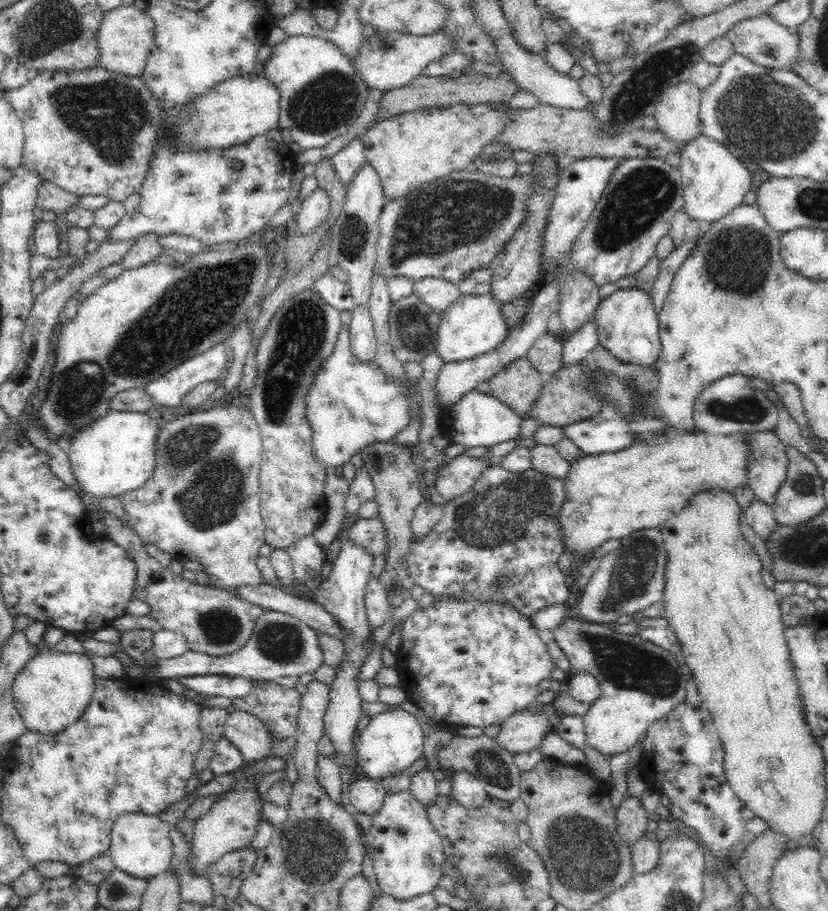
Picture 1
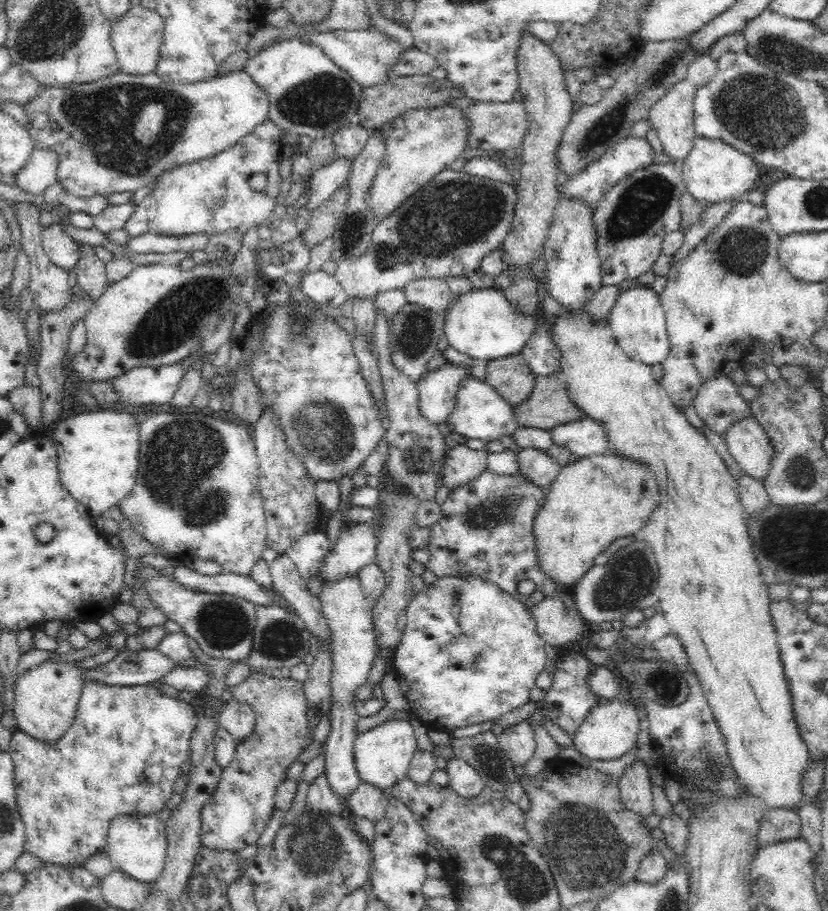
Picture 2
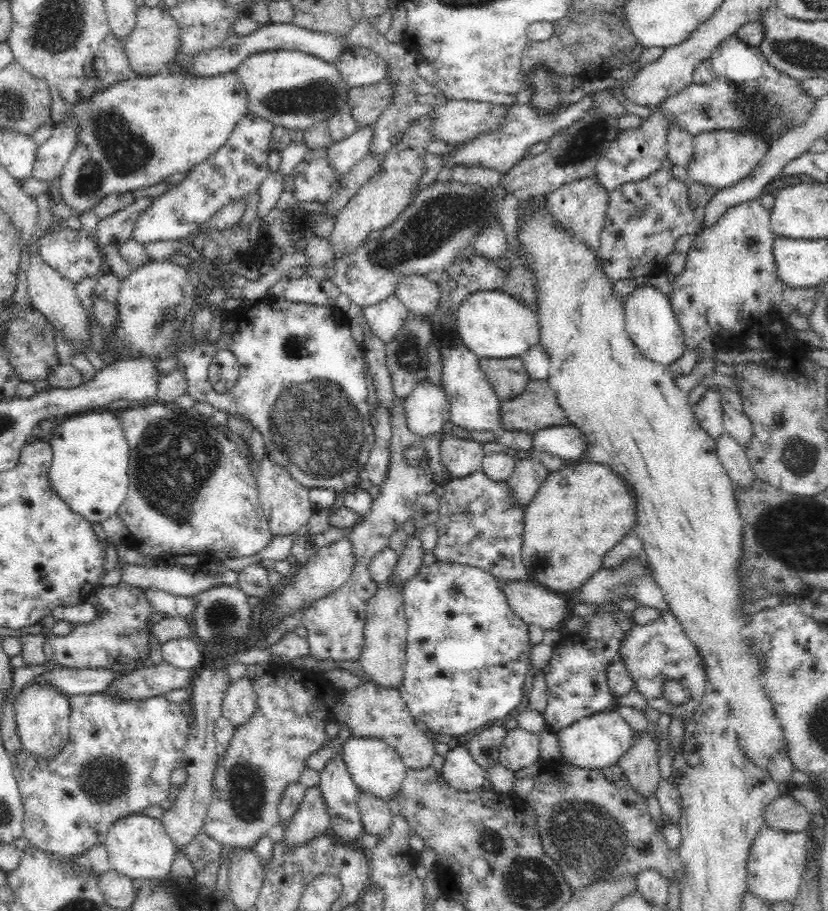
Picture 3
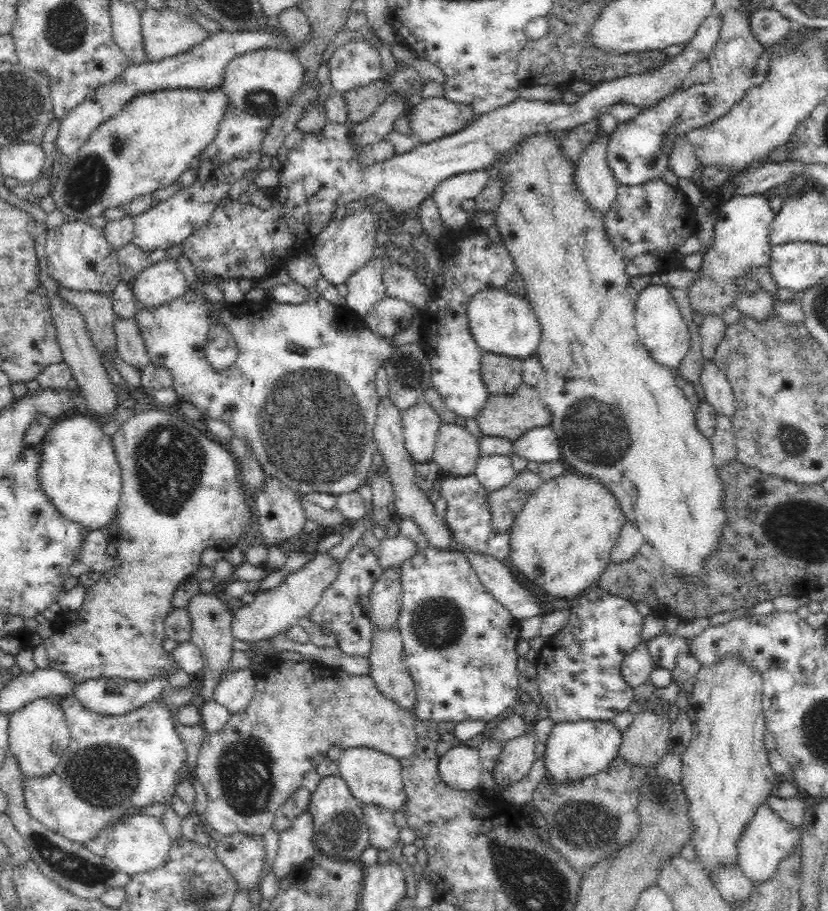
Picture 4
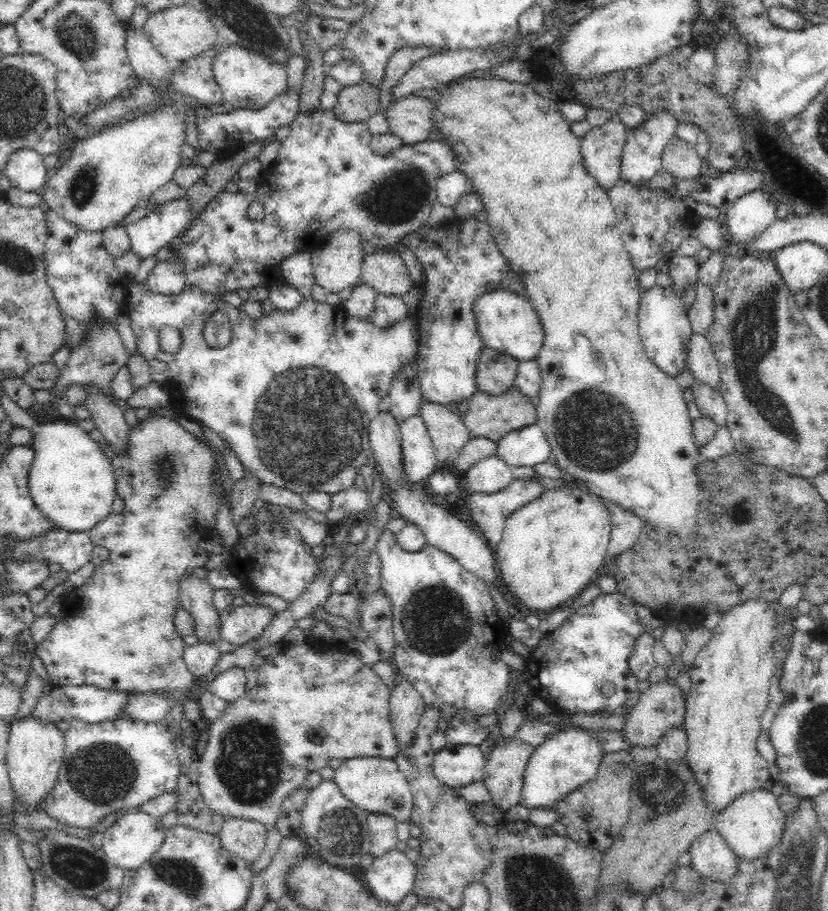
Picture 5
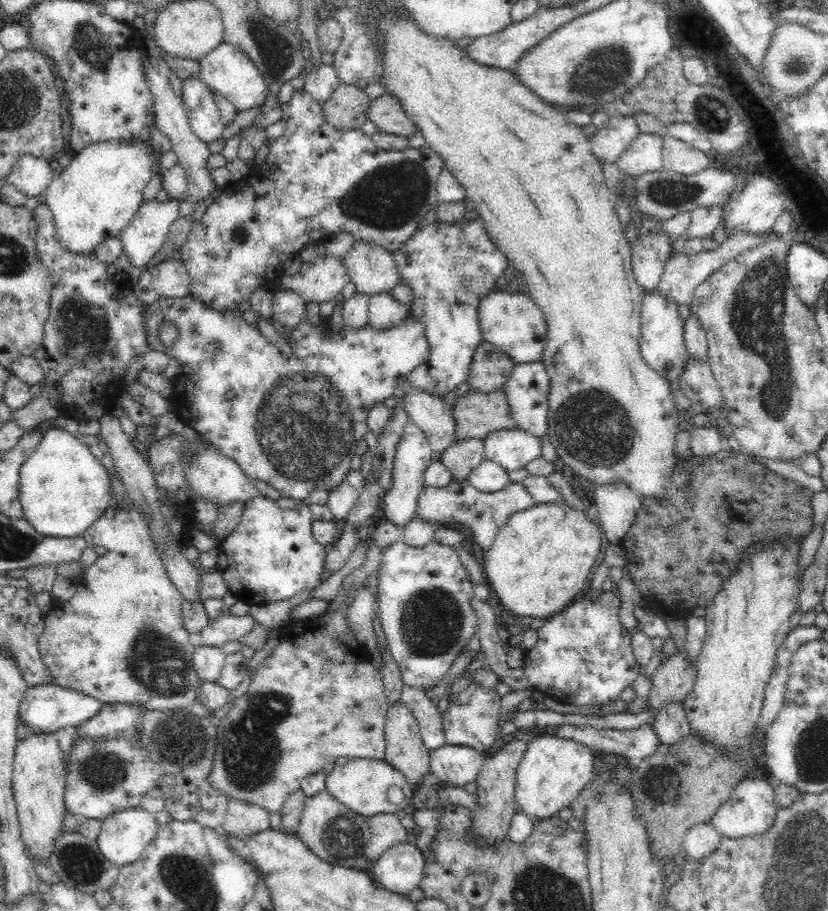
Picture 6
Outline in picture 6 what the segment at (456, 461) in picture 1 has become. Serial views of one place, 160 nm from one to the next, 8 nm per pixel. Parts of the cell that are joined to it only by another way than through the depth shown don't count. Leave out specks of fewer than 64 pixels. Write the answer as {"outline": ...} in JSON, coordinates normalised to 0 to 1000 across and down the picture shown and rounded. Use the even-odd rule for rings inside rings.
{"outline":[[[489,426],[487,447],[517,480],[524,501],[530,502],[542,490],[551,485],[551,462],[547,447],[534,436],[507,427]]]}

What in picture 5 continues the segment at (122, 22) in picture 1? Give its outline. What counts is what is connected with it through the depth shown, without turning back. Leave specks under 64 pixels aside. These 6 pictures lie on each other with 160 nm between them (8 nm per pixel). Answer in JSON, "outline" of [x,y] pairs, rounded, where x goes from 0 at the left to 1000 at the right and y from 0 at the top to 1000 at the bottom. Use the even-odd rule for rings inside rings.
{"outline":[[[227,5],[207,7],[191,13],[181,14],[173,31],[173,36],[186,49],[186,53],[207,69],[239,61],[263,46],[263,37],[254,21],[246,13]]]}

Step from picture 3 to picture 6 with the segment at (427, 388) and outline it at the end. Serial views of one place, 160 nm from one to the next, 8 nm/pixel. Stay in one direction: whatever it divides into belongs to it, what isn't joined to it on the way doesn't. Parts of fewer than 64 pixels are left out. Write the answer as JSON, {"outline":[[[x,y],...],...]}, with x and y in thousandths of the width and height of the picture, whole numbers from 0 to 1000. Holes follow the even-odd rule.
{"outline":[[[493,460],[477,494],[473,533],[469,540],[465,540],[464,544],[465,569],[476,575],[481,575],[483,580],[488,575],[493,575],[494,571],[504,569],[504,549],[513,532],[512,517],[516,516],[524,503],[527,501],[522,496],[517,480],[499,461]]]}

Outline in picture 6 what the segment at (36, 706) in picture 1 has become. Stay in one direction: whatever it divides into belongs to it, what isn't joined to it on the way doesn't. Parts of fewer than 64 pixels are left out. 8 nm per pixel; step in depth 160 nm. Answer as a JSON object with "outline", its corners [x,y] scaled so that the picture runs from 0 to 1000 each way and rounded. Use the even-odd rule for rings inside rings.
{"outline":[[[36,804],[24,812],[18,819],[16,832],[16,873],[21,885],[21,895],[24,901],[27,923],[34,930],[37,943],[56,944],[60,935],[65,933],[66,923],[74,918],[75,899],[80,894],[79,865],[80,846],[77,830],[72,824],[70,811],[63,804],[48,805]]]}

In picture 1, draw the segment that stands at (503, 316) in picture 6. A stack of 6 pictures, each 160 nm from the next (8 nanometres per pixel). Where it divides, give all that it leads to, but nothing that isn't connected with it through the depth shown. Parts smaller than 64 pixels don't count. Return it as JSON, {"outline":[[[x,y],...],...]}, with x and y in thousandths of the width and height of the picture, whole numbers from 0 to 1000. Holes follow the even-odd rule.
{"outline":[[[592,321],[580,325],[570,322],[559,323],[531,345],[525,386],[537,400],[569,395],[601,381],[604,375],[614,369],[614,364],[606,348],[605,334],[597,330],[597,324],[592,324]]]}

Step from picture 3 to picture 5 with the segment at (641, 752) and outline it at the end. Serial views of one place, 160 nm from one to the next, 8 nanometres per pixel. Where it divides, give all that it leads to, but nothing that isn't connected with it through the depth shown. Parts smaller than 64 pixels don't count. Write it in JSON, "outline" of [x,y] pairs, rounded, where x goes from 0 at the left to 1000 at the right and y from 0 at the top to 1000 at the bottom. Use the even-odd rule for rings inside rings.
{"outline":[[[807,748],[786,751],[766,773],[749,801],[761,820],[792,820],[803,806],[814,798],[826,795],[829,773],[819,752]]]}

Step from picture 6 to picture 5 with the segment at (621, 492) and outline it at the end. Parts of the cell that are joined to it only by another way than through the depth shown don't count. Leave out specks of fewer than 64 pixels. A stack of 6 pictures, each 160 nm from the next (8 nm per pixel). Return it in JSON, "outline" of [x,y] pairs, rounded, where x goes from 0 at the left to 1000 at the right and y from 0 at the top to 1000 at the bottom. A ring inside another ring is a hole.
{"outline":[[[732,550],[732,552],[739,572],[733,608],[736,613],[742,613],[744,609],[762,603],[771,595],[771,589],[777,582],[777,573],[760,560],[751,559],[737,550]]]}

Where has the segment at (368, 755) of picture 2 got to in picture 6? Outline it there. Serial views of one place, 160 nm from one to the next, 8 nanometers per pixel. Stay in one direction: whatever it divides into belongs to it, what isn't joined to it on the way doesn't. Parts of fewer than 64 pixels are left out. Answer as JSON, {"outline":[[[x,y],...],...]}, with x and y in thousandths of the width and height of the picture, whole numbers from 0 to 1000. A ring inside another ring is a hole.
{"outline":[[[421,833],[415,840],[406,840],[393,856],[394,867],[408,880],[423,887],[437,897],[446,897],[459,892],[477,892],[484,886],[473,884],[466,877],[469,865],[481,863],[489,872],[490,881],[498,878],[500,864],[490,856],[486,847],[478,845],[470,836],[454,833]]]}

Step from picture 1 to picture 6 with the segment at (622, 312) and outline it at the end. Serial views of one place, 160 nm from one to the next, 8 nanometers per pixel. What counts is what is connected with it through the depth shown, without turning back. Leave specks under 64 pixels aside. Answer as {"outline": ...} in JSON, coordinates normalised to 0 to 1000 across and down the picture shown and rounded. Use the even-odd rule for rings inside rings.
{"outline":[[[792,316],[778,324],[773,353],[772,379],[780,401],[809,419],[816,418],[833,394],[826,371],[827,350],[821,347],[820,335]]]}

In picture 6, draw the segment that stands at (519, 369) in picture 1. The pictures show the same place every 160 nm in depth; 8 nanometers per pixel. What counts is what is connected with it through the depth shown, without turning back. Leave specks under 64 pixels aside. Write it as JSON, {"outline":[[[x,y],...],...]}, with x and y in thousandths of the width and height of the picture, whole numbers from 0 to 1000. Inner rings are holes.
{"outline":[[[583,373],[571,389],[565,422],[583,431],[606,427],[621,402],[622,398],[605,382]]]}

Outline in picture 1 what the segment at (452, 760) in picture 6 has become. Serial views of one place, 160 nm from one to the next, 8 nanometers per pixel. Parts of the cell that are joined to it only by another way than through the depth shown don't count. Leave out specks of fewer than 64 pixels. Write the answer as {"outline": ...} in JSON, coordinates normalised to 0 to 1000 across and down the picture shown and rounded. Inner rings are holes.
{"outline":[[[556,846],[551,850],[543,850],[546,857],[545,874],[548,875],[556,884],[574,888],[585,883],[591,875],[583,861],[563,846]]]}

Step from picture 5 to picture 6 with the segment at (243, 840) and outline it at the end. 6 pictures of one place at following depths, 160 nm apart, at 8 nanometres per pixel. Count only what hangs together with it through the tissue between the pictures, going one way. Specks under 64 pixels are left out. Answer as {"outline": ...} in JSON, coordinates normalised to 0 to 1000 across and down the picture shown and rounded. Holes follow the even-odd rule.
{"outline":[[[277,877],[268,913],[283,918],[286,922],[300,922],[306,915],[325,910],[326,892],[312,884]]]}

